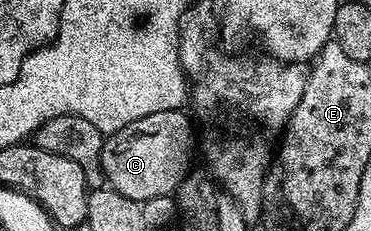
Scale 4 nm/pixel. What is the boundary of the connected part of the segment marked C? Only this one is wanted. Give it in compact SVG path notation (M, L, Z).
M186 110L166 111L165 113L149 113L149 117L141 117L141 121L133 121L125 125L117 133L106 136L101 149L101 169L106 186L112 191L121 193L133 201L144 204L153 197L174 196L181 181L192 170L191 150L197 147L197 127Z

